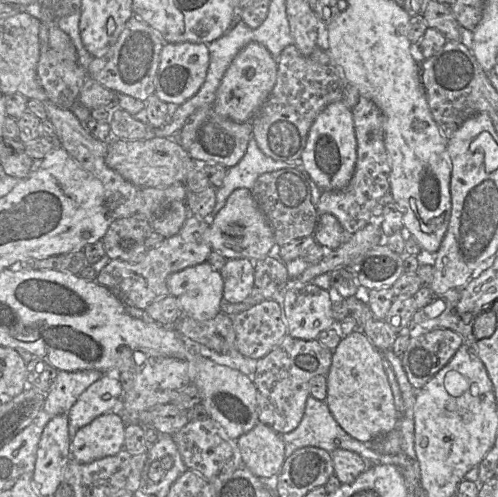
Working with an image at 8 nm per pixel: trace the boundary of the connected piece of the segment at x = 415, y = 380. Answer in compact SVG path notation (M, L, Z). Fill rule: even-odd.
M436 328L410 337L401 359L414 389L420 390L451 360L462 344L461 335L446 328Z

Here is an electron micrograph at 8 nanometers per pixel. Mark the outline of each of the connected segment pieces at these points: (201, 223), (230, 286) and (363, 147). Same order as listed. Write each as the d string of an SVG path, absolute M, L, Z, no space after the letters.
M190 214L177 234L164 238L160 245L149 249L139 262L110 260L97 274L96 282L109 289L123 304L146 309L152 302L169 294L167 278L172 273L207 261L212 251L209 244L209 221Z
M229 259L219 270L223 279L223 299L228 303L246 301L254 286L254 261Z
M362 95L352 109L352 114L357 142L354 174L344 189L323 191L316 205L319 215L334 215L348 234L353 234L370 223L373 208L390 191L390 165L385 147L383 114L370 99Z

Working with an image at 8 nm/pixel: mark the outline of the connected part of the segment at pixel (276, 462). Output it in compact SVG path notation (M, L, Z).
M258 422L237 440L242 465L259 478L278 475L286 457L282 435Z

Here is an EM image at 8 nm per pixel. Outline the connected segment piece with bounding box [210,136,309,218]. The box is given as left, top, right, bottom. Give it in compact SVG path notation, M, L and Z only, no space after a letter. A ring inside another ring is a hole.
M254 137L249 139L246 152L241 160L228 168L227 174L220 187L216 189L216 203L210 218L214 217L225 205L229 195L238 188L252 189L257 178L268 172L278 171L293 165L306 178L309 177L301 158L290 162L275 160L265 155L257 146Z

